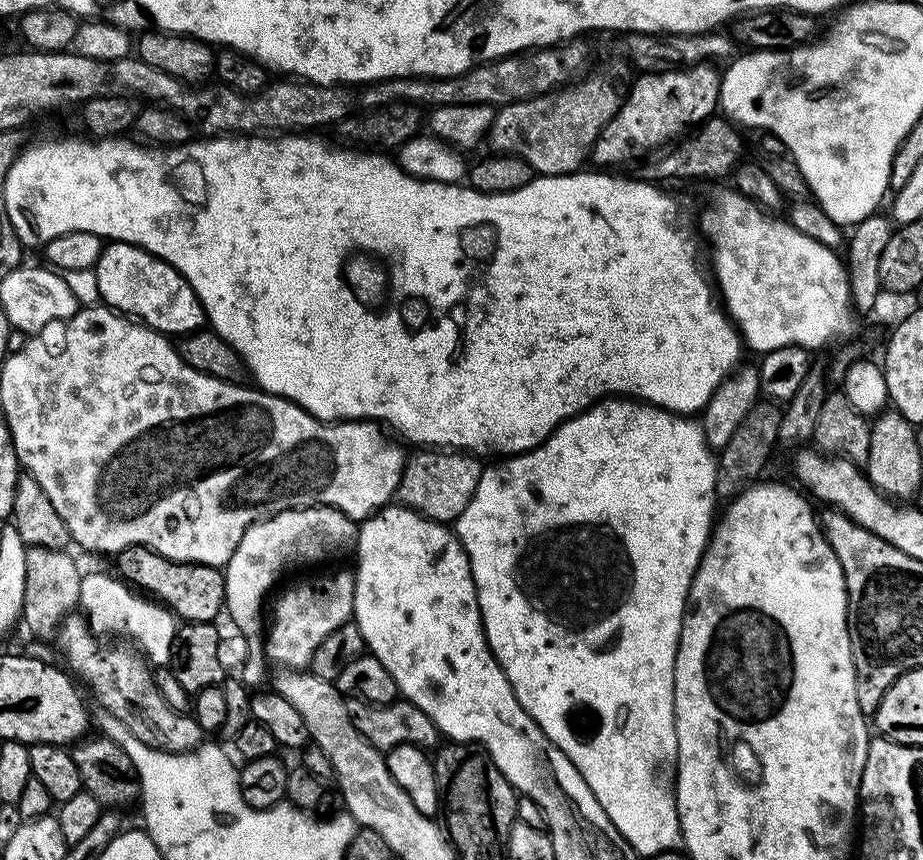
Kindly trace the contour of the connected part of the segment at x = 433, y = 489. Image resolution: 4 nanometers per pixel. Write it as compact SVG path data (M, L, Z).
M416 450L404 461L404 473L396 488L395 499L405 508L427 516L429 520L455 522L470 506L482 475L482 464L475 455L463 450Z

